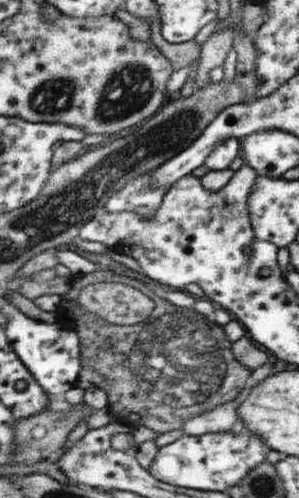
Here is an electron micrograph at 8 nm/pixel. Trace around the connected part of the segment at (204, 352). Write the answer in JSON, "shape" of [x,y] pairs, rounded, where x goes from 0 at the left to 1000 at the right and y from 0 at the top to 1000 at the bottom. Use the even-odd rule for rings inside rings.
{"shape":[[[331,540],[301,550],[258,554],[237,580],[207,594],[184,624],[187,639],[227,663],[244,663],[264,679],[271,739],[308,739],[361,765],[351,775],[361,809],[381,833],[465,841],[431,845],[438,853],[472,853],[532,871],[572,863],[599,863],[619,845],[656,833],[709,823],[742,809],[783,803],[799,785],[826,773],[839,753],[829,737],[806,733],[779,713],[776,687],[753,673],[746,655],[722,651],[706,637],[659,629],[652,622],[599,620],[589,612],[559,608],[475,566],[425,554],[388,554],[375,544]],[[318,568],[385,568],[431,572],[515,602],[515,622],[485,645],[452,653],[391,653],[291,624],[261,604],[264,586],[291,572]]]}

